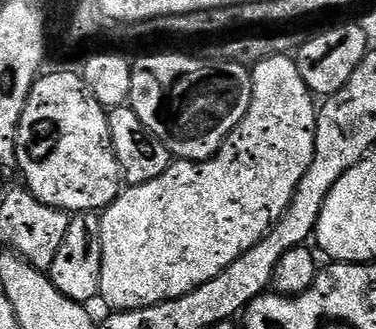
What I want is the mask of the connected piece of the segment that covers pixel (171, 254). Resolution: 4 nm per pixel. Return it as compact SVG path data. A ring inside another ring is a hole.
M277 55L260 61L250 71L250 80L252 81L252 101L248 105L248 113L244 113L240 125L236 125L236 129L232 129L230 136L222 142L222 148L212 158L206 159L203 163L171 162L169 169L160 177L156 177L156 181L127 186L122 194L105 211L101 212L102 268L100 269L98 294L101 302L106 302L110 309L135 311L152 305L160 305L164 301L184 297L189 291L195 291L200 285L204 285L204 281L212 281L212 277L216 277L224 269L228 269L228 265L232 265L232 261L236 261L236 257L240 257L248 249L252 249L252 245L256 245L256 241L260 241L260 237L269 233L275 221L288 209L288 205L292 201L292 193L296 193L296 185L300 185L300 177L304 177L304 173L308 173L308 165L312 165L316 121L318 120L316 99L308 89L308 85L304 85L304 77L300 77L297 58L290 55Z

